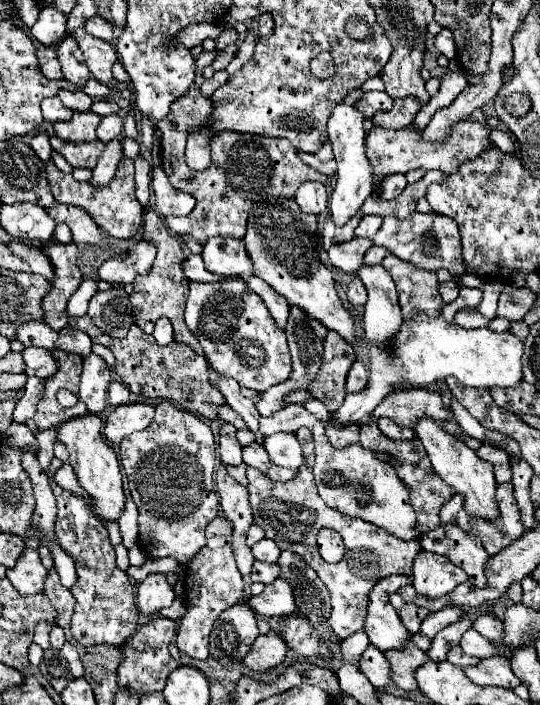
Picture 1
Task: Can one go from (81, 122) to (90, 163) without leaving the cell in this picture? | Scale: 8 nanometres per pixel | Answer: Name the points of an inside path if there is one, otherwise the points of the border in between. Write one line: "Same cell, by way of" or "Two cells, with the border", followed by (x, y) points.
Two cells, with the border (55, 136), (70, 143), (91, 143), (92, 141), (97, 140)

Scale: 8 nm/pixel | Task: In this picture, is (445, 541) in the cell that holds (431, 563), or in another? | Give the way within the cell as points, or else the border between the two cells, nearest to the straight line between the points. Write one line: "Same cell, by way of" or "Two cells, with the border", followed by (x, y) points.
Two cells, with the border (422, 550), (437, 553), (450, 559), (452, 563), (461, 567), (465, 574), (468, 574), (469, 582)

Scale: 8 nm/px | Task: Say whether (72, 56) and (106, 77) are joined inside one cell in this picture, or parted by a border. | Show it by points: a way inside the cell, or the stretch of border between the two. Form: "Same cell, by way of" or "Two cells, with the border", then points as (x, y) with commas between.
Two cells, with the border (72, 36), (76, 39), (84, 54), (86, 65), (92, 77)

